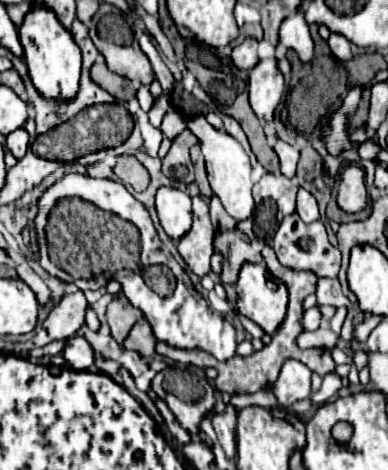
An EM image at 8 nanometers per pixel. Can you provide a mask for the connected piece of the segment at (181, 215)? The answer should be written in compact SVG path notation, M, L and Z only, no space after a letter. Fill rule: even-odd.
M159 187L155 207L165 233L171 239L181 239L191 227L191 197L175 187Z

